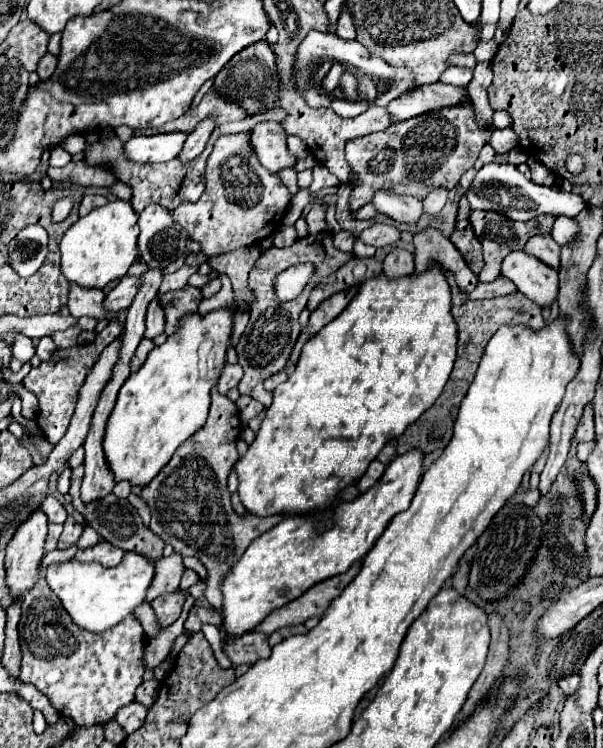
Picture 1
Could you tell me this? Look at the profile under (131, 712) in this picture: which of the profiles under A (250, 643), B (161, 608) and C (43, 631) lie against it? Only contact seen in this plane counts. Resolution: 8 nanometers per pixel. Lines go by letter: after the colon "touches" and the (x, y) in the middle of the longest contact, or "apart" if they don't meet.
A: apart
B: apart
C: touches (122, 707)

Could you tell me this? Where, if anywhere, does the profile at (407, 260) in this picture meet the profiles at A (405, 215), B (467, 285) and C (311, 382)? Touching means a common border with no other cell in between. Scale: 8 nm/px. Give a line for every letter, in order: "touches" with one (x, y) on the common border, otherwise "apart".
A: apart
B: touches (414, 263)
C: touches (397, 276)

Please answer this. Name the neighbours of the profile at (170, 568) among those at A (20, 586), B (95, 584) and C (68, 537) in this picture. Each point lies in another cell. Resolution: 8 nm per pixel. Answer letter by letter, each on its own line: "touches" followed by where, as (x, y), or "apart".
A: apart
B: touches (151, 582)
C: apart

